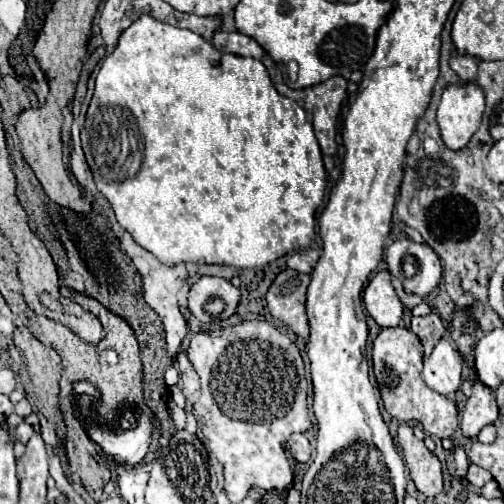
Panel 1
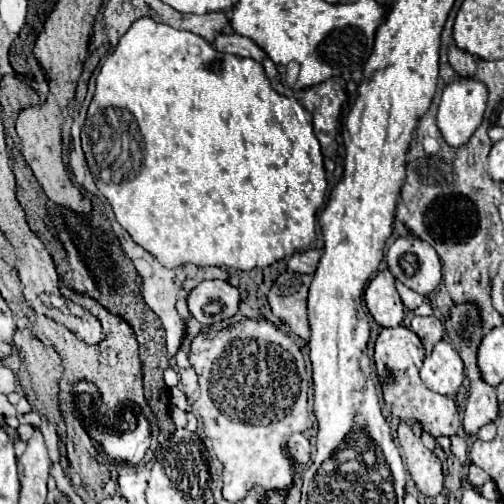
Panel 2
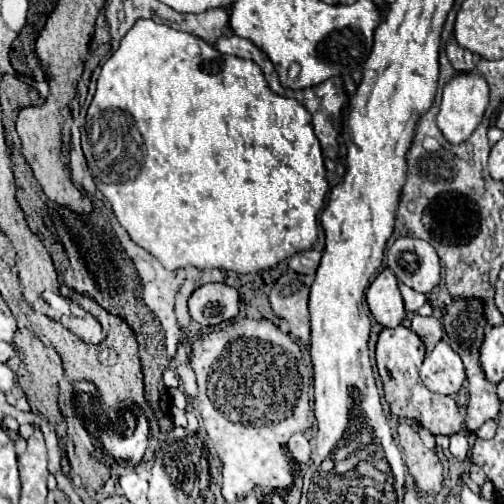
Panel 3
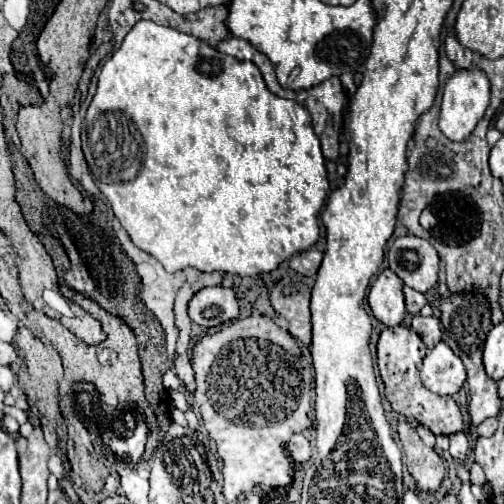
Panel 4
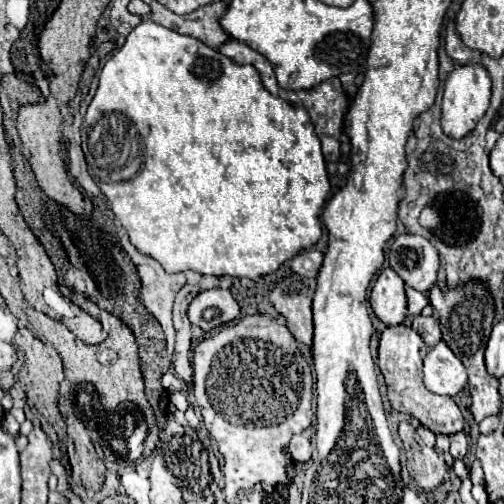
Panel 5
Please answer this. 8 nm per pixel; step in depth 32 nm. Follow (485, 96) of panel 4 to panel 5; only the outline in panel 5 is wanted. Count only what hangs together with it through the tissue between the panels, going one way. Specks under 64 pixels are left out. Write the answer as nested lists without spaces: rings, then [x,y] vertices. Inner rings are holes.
[[[464,64],[456,66],[448,78],[444,88],[444,102],[442,102],[442,130],[452,138],[464,138],[476,126],[476,122],[484,116],[490,106],[490,90],[492,80],[488,70],[482,64]]]

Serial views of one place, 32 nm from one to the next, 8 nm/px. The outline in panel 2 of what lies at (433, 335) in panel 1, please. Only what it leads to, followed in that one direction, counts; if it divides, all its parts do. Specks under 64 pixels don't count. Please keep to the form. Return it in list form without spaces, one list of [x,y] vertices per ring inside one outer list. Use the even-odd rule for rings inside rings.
[[[414,316],[412,318],[412,332],[418,334],[426,352],[432,352],[436,342],[440,342],[444,336],[444,324],[436,316],[426,316],[426,318]]]

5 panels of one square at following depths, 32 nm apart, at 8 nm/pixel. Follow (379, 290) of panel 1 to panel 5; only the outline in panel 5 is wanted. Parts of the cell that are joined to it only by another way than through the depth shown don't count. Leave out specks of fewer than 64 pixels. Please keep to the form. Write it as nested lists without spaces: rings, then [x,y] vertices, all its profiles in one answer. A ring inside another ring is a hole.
[[[390,266],[384,268],[376,278],[374,288],[370,292],[370,304],[374,314],[386,326],[396,326],[404,322],[408,314],[406,284]]]

